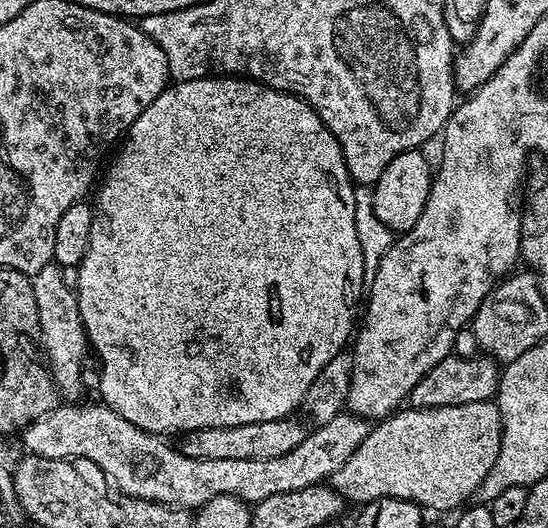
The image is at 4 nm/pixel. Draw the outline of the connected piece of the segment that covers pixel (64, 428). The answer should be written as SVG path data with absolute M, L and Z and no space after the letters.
M61 404L55 406L50 413L34 420L22 431L24 437L24 450L29 454L46 456L47 458L66 458L69 460L81 460L85 458L93 462L111 483L115 489L123 494L129 494L142 500L161 502L167 506L179 506L181 508L199 508L205 506L214 496L229 494L238 496L243 502L255 504L266 500L266 496L274 496L278 492L298 492L302 488L321 485L325 480L331 479L332 474L350 460L354 448L366 440L370 429L369 419L360 417L359 414L345 412L334 416L326 424L316 426L298 444L298 448L286 452L286 456L278 456L270 460L202 460L201 458L188 458L180 453L175 445L167 446L165 439L159 434L151 434L118 416L108 406L76 406L80 404Z

